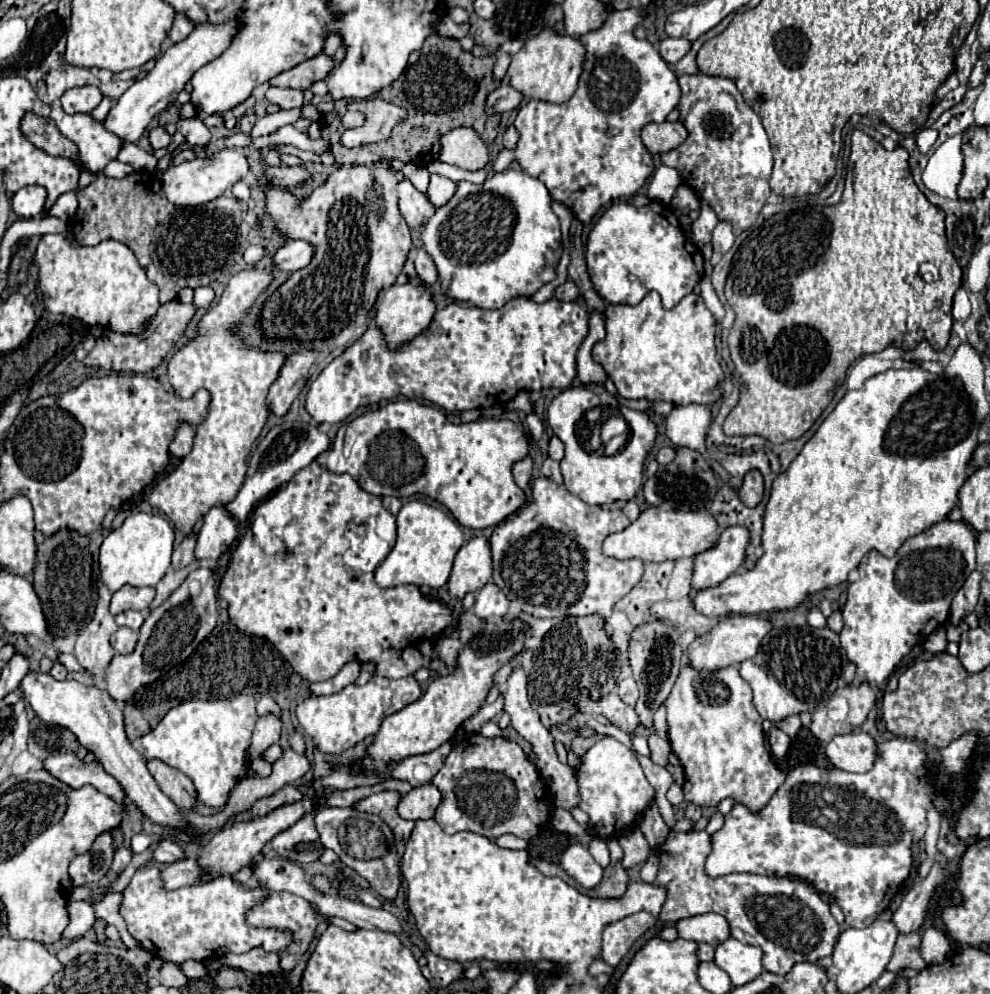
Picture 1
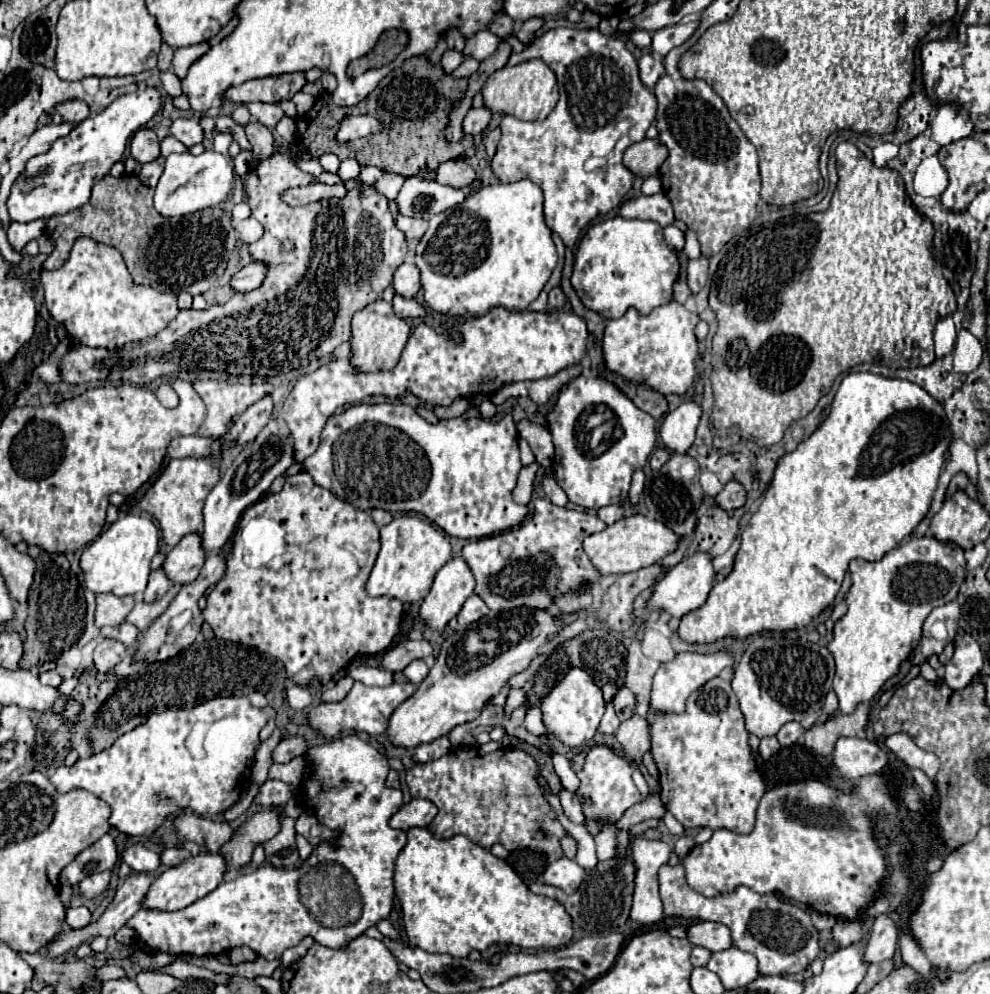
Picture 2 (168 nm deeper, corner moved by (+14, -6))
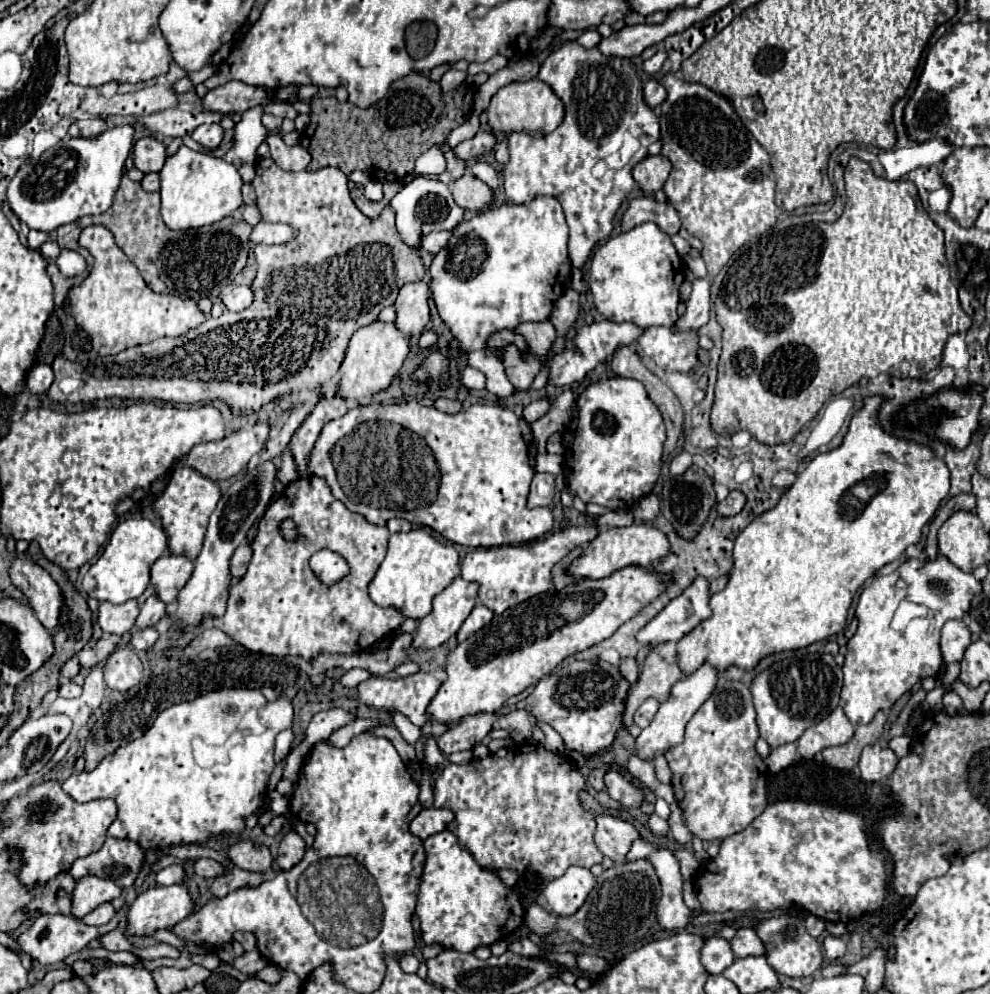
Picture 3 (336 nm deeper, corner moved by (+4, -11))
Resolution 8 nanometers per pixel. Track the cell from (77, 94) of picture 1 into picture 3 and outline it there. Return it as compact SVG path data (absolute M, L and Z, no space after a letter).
M88 117L88 119L80 119L80 121L74 121L70 125L70 135L72 137L94 137L98 133L102 133L106 129L106 121L102 121L100 117Z

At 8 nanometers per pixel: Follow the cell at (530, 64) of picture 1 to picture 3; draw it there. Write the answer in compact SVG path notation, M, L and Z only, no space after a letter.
M530 79L526 83L510 83L506 87L500 87L498 93L492 97L488 107L488 123L494 133L550 133L554 131L564 119L564 103L562 99L552 91L550 85L546 85L540 79Z

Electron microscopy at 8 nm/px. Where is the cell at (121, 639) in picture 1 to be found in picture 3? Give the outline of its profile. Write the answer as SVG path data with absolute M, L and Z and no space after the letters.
M118 647L110 653L104 665L104 681L110 689L126 691L142 679L142 663L136 651L128 647Z

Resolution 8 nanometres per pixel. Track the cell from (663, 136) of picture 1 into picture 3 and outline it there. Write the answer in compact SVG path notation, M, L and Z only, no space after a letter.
M648 155L638 165L634 165L634 181L640 185L644 193L656 193L664 187L668 179L672 163L664 155Z

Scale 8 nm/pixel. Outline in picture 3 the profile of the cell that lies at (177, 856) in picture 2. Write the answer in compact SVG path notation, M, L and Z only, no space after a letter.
M196 859L192 869L200 877L218 877L224 871L224 867L220 863L216 863L214 859Z

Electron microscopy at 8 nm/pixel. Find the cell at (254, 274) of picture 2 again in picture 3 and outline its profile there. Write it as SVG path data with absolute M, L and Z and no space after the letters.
M236 285L236 287L228 289L222 295L222 301L224 301L226 309L230 309L230 311L242 311L242 309L250 307L250 303L254 301L254 291L248 285Z

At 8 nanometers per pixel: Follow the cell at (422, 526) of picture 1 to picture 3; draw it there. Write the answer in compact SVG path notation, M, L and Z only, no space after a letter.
M424 529L394 533L388 543L388 555L382 561L368 591L376 605L398 607L406 617L422 619L432 611L432 599L442 593L452 579L460 575L460 555L450 543L436 541Z

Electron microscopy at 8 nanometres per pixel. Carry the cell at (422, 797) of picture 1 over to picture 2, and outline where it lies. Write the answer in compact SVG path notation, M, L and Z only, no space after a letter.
M414 798L410 804L404 804L390 820L390 826L396 830L410 830L416 826L428 826L438 814L436 806L430 800Z

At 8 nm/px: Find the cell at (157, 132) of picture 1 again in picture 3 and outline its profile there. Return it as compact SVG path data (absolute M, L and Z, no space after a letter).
M142 137L134 145L134 165L142 173L160 171L168 159L166 145L158 137Z

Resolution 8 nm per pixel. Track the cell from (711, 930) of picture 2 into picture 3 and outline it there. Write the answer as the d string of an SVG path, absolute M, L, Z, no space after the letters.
M742 927L736 931L736 935L730 939L730 947L736 957L748 957L748 955L764 955L764 945L758 939L754 929Z

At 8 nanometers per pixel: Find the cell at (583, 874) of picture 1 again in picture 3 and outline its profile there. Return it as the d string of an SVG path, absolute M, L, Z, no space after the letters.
M570 867L562 877L546 885L544 897L554 913L572 915L584 903L594 883L596 883L596 877L590 873L590 869Z

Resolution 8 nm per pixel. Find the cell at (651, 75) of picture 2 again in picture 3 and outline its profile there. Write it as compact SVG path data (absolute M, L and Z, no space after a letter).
M650 77L644 85L644 101L650 105L650 107L658 107L662 101L666 99L666 89L662 87L662 83L654 77Z

